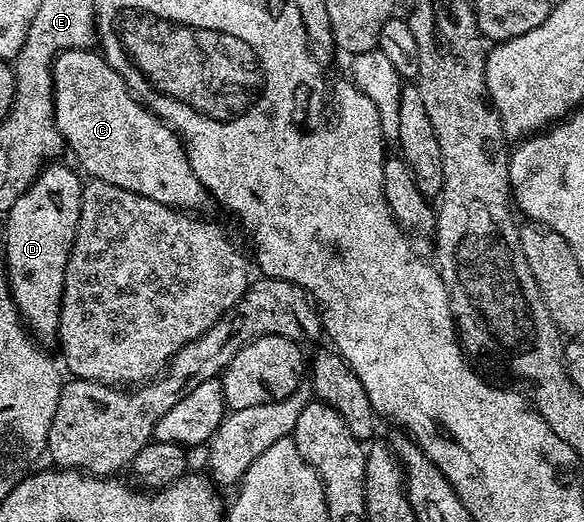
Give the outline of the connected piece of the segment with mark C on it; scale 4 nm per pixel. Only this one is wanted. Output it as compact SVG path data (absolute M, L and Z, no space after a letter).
M90 48L70 49L59 54L51 66L51 87L55 118L63 136L63 144L69 153L71 149L72 155L79 160L78 168L84 174L87 172L88 178L113 183L113 187L145 195L145 199L157 199L157 203L165 203L170 209L199 211L195 209L209 201L207 189L193 174L179 134L139 102L127 85L127 80L117 71L113 71L113 67L103 58L102 52Z

